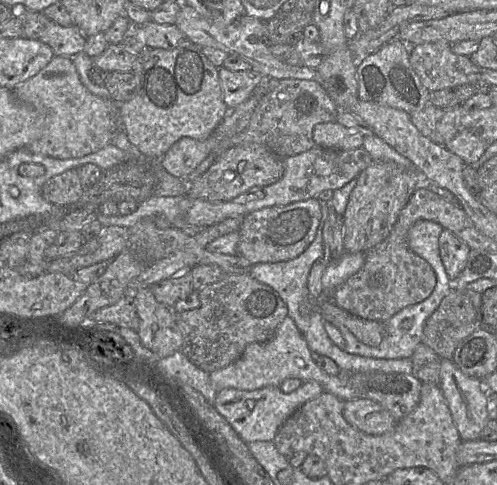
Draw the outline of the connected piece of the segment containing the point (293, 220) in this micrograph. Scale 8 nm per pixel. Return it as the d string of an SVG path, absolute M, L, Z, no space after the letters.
M314 198L294 202L285 206L265 207L253 211L243 217L238 231L240 241L237 254L248 260L251 265L256 263L276 263L294 259L299 256L315 238L320 219L320 201Z

